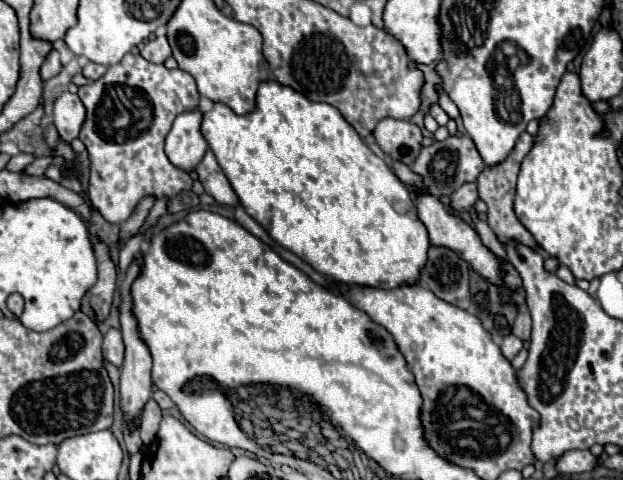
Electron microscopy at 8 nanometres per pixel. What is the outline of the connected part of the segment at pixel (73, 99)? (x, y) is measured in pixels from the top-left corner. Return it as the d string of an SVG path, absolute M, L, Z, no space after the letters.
M66 91L54 101L54 125L64 141L70 143L72 139L78 137L84 117L86 117L86 109L82 107L78 95Z

